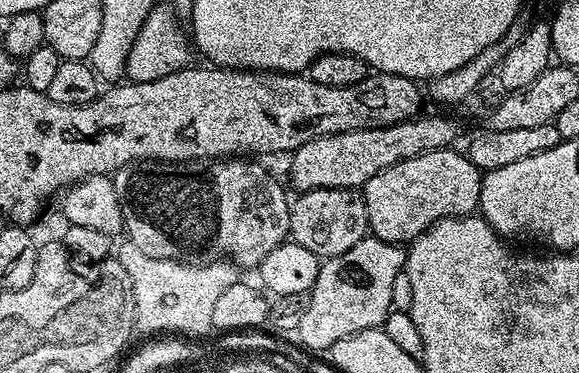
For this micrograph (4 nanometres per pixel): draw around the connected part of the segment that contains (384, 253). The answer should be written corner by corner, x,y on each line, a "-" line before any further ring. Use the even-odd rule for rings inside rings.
365,235
354,247
344,251
344,255
325,258
319,264
316,283
308,294
308,307
304,307
304,316
296,328
299,343
306,349
328,351
332,343
340,343
340,339
348,339
348,335
385,326
386,317
392,312
393,305
390,304
394,301
394,284
403,276
406,255
407,250
403,246

